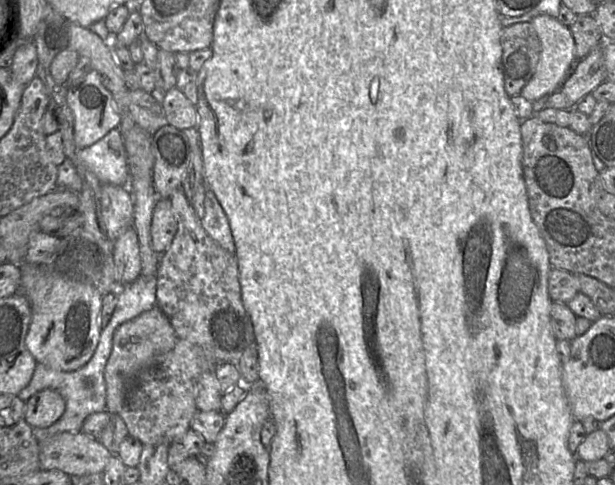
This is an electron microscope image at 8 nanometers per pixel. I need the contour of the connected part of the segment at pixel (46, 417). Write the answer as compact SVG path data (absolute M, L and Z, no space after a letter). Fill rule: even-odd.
M43 389L26 401L25 421L32 428L48 428L65 412L65 400L54 389Z

